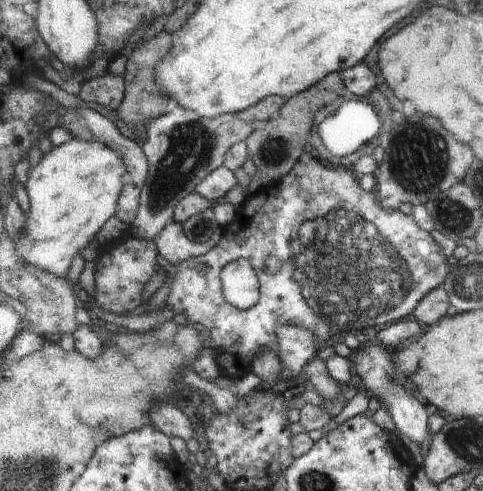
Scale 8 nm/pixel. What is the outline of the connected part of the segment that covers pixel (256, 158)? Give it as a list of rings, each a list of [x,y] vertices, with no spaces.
[[[337,72],[328,73],[319,83],[312,85],[311,88],[305,89],[304,92],[297,93],[289,99],[285,99],[278,117],[267,120],[263,127],[256,128],[245,140],[247,156],[257,168],[258,174],[250,177],[248,189],[250,193],[255,192],[262,187],[264,180],[277,182],[283,177],[288,176],[293,168],[296,167],[297,161],[300,161],[301,151],[307,143],[307,135],[315,117],[315,111],[321,107],[333,103],[335,97],[339,97],[343,91],[343,83],[339,79]]]

